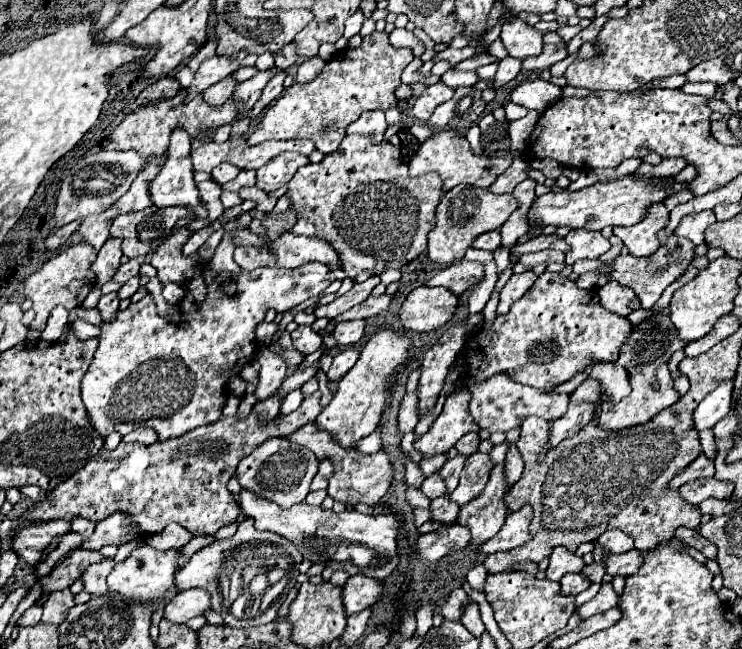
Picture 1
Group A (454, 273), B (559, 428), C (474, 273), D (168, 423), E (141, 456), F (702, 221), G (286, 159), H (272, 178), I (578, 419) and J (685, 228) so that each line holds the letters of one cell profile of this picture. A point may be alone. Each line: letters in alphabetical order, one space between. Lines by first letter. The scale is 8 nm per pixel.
A C
B I
D
E
F J
G H

